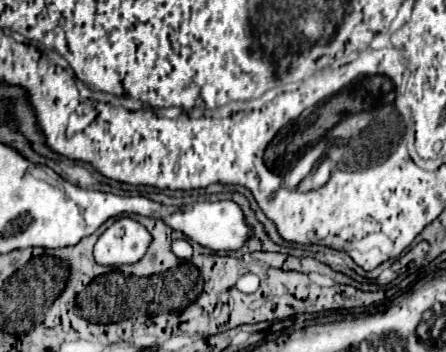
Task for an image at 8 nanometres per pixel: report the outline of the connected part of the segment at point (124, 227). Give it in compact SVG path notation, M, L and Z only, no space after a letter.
M118 218L100 234L94 246L94 260L106 266L134 264L146 254L150 242L152 238L140 222L132 218Z

